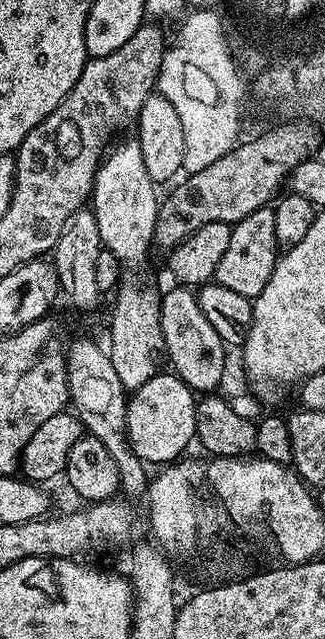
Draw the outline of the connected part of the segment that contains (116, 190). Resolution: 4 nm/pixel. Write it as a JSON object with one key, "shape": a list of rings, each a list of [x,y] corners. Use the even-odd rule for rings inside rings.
{"shape":[[[130,137],[124,143],[117,143],[104,154],[97,169],[89,207],[96,217],[102,246],[117,257],[123,270],[119,285],[113,292],[115,308],[111,311],[109,354],[113,369],[117,369],[117,377],[121,377],[121,385],[130,393],[160,374],[162,367],[159,366],[165,363],[165,341],[159,312],[161,291],[150,283],[150,273],[143,271],[147,267],[147,254],[155,243],[161,199],[158,194],[155,196],[157,183],[146,172],[139,140]]]}

